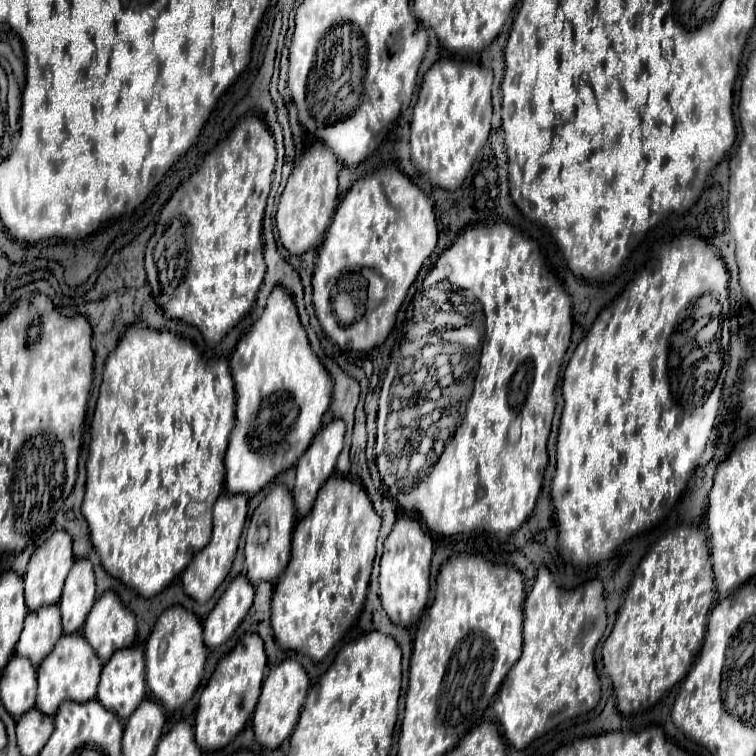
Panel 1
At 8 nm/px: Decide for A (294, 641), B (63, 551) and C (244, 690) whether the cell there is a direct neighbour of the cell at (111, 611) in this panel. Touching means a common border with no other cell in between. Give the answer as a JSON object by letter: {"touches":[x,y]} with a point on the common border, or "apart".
{"A":"apart","B":"apart","C":"apart"}

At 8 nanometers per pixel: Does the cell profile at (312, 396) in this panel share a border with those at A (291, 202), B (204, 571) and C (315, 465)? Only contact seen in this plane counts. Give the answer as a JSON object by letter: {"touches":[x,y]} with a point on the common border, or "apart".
{"A":"apart","B":{"touches":[237,493]},"C":{"touches":[308,446]}}

